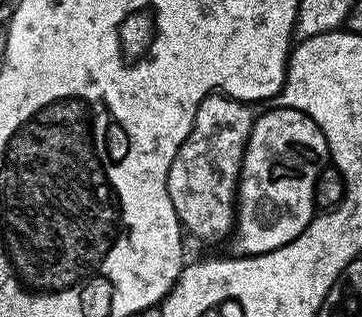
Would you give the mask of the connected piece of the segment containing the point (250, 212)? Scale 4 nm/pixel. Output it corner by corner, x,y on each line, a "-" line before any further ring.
275,106
269,112
255,117
250,138
244,146
244,161
240,167
240,182
236,186
236,222
231,233
231,251
238,256
257,256
278,250
302,230
306,230
317,211
314,202
314,186
320,171
329,163
328,143
322,130
310,117
293,108

